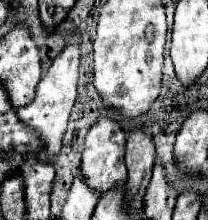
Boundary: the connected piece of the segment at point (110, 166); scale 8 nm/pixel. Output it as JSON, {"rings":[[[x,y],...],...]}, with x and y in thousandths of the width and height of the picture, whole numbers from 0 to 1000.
{"rings":[[[476,536],[457,555],[457,573],[428,591],[418,627],[409,627],[389,791],[409,800],[409,836],[438,864],[457,864],[466,882],[486,882],[486,891],[505,873],[524,873],[524,864],[553,864],[553,855],[591,855],[601,845],[601,818],[611,818],[611,764],[601,764],[601,736],[591,736],[601,645],[611,645],[611,609],[534,536]]]}

